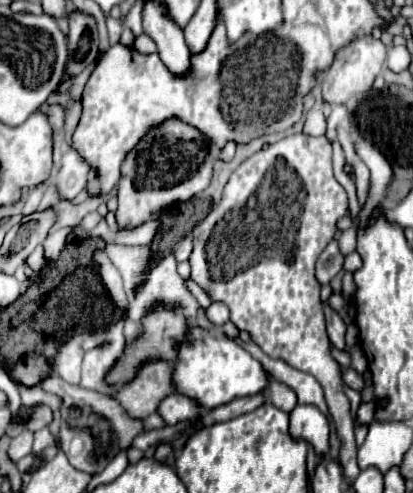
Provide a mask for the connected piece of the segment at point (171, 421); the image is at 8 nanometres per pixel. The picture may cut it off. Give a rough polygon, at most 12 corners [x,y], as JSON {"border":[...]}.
{"border":[[169,393],[157,407],[165,425],[203,413],[191,399]]}

